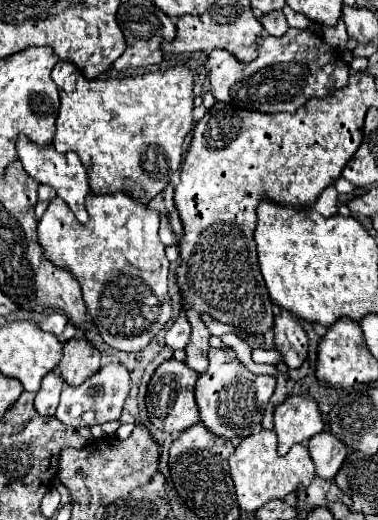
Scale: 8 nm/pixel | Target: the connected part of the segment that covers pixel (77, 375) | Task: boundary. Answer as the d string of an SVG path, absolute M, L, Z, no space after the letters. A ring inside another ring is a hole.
M84 337L66 341L60 361L62 379L70 385L80 385L100 369L100 357L102 353Z

